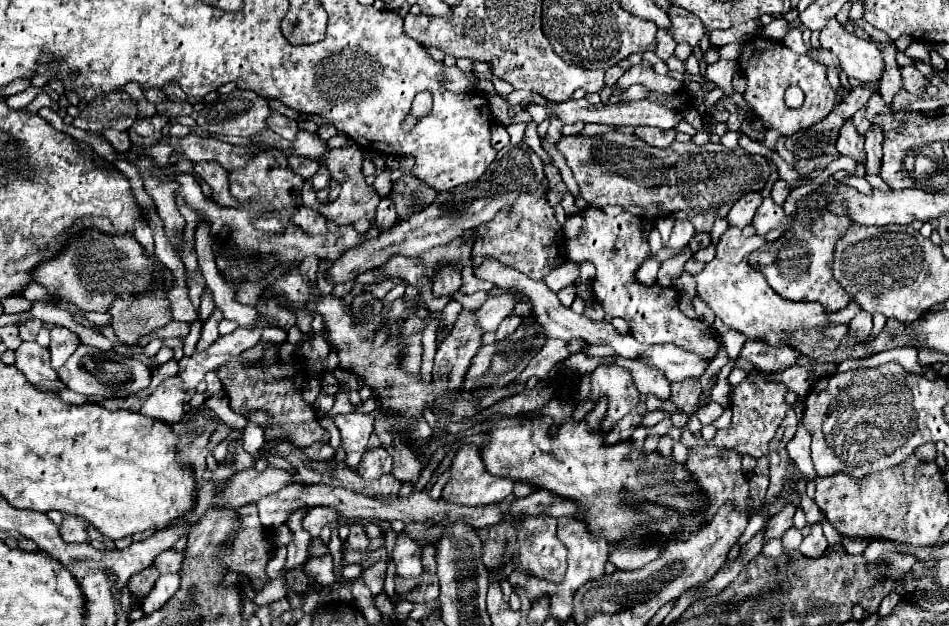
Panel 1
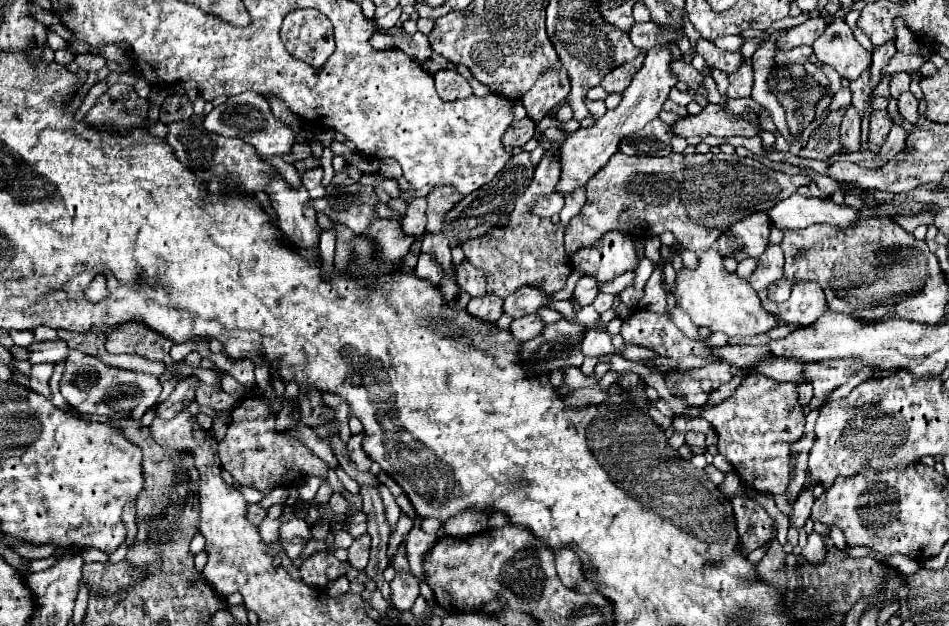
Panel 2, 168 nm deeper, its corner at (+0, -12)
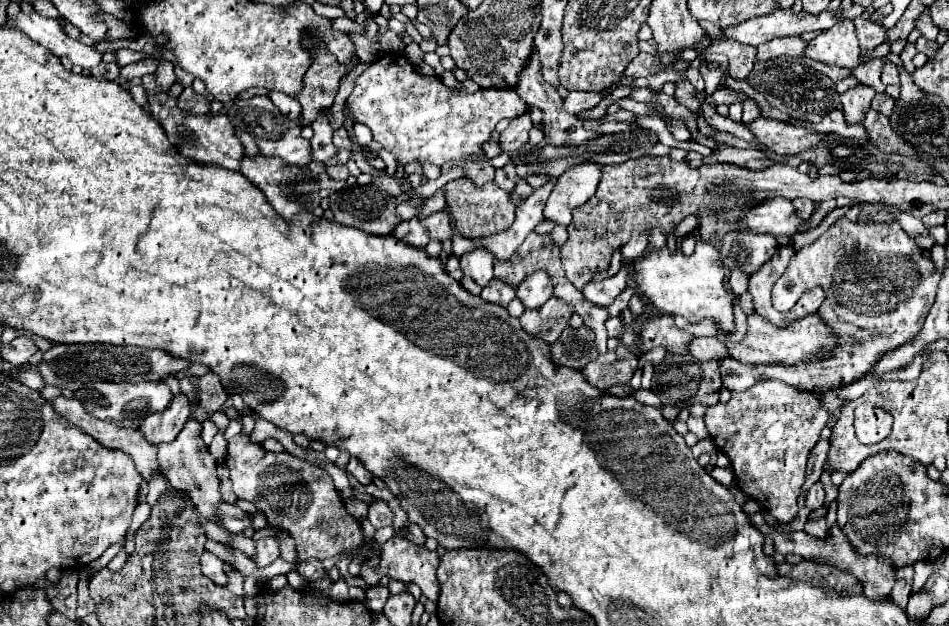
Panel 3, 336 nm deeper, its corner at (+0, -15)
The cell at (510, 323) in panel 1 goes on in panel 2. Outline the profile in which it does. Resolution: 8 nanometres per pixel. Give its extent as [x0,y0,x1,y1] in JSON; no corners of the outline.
[511,314,545,342]

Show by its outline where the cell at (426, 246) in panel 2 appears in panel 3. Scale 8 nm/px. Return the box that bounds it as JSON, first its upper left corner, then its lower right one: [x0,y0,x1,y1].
[421,211,453,253]

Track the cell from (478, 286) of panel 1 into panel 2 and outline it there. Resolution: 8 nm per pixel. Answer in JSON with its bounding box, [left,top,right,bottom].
[455,260,487,298]

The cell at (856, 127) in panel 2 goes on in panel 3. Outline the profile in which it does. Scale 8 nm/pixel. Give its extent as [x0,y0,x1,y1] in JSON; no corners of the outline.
[841,85,875,125]

